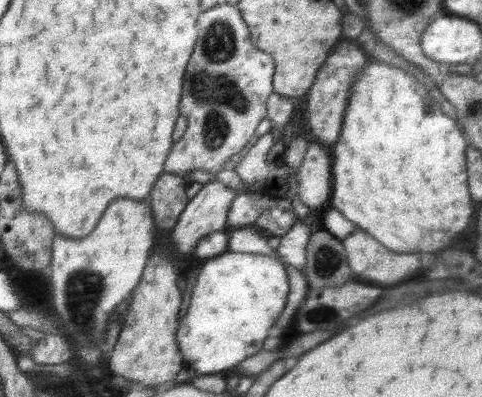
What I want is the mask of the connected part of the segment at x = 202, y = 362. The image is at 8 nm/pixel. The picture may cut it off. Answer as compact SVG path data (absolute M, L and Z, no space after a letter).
M227 251L219 256L214 256L213 258L204 261L200 272L197 277L196 286L193 288L191 294L190 305L187 313L180 321L176 332L176 340L178 340L178 347L181 351L184 364L187 368L195 370L200 374L209 373L220 373L232 369L236 364L242 363L247 357L253 356L256 352L262 349L263 342L268 340L268 332L277 318L277 315L285 308L285 303L287 302L287 297L291 286L289 286L289 281L287 280L287 273L285 272L284 265L279 261L279 259L273 258L269 255L268 251L264 254L249 254L249 253L238 253L233 251Z

